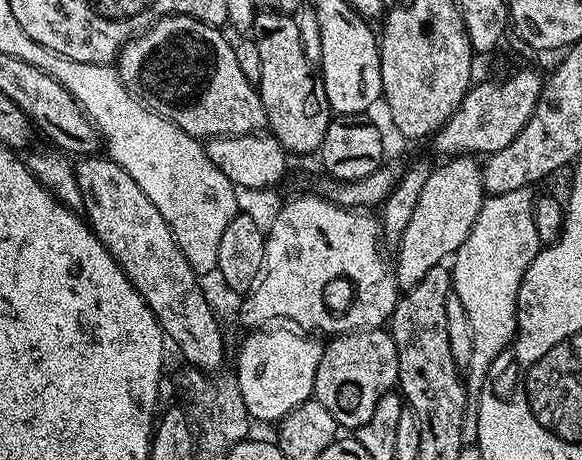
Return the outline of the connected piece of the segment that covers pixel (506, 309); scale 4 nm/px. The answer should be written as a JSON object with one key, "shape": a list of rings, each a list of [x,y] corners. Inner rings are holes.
{"shape":[[[515,190],[485,197],[478,220],[470,228],[470,236],[456,249],[450,262],[452,290],[462,300],[466,316],[470,316],[474,352],[466,367],[466,386],[472,392],[483,388],[492,362],[516,337],[518,288],[526,268],[530,268],[534,256],[542,249],[534,228],[533,199],[524,196],[524,190]]]}

